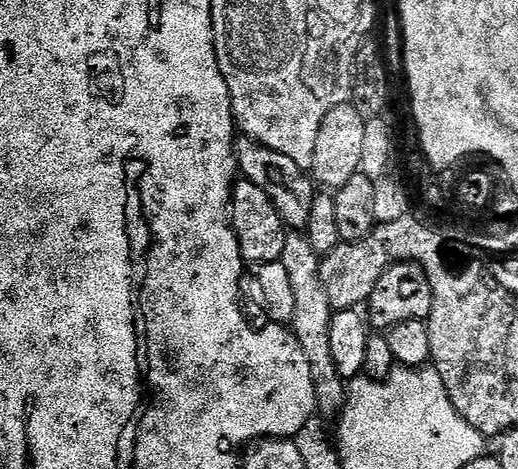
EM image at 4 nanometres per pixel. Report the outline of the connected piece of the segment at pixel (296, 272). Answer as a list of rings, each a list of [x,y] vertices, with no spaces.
[[[290,230],[288,232],[279,263],[286,267],[290,286],[293,287],[294,318],[290,327],[310,363],[311,376],[315,380],[317,409],[321,415],[330,418],[330,415],[337,415],[343,409],[347,385],[345,379],[338,373],[334,358],[332,358],[329,326],[334,309],[321,280],[320,261],[319,253],[310,246],[308,237],[303,231]]]

